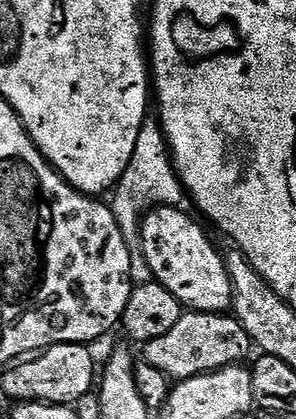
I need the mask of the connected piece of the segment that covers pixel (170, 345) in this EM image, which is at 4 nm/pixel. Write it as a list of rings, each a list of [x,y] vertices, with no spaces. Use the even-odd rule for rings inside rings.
[[[185,311],[182,312],[179,323],[175,323],[175,327],[171,327],[171,331],[167,335],[159,335],[159,339],[144,342],[145,357],[143,357],[143,361],[144,364],[163,371],[163,375],[174,382],[192,381],[198,375],[206,372],[205,364],[209,361],[209,353],[205,348],[215,348],[217,341],[223,340],[224,337],[229,341],[234,341],[237,345],[248,346],[250,344],[249,337],[245,334],[245,328],[232,316]],[[197,345],[201,348],[198,353]]]

